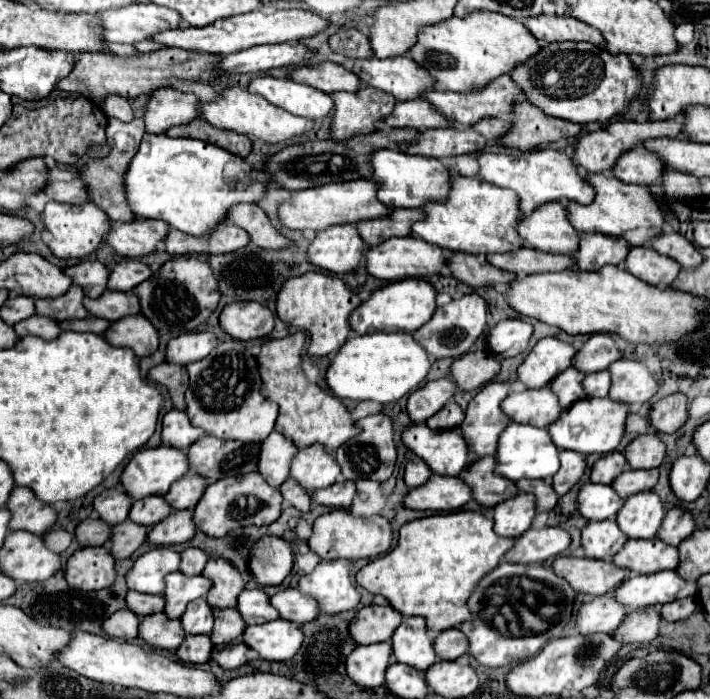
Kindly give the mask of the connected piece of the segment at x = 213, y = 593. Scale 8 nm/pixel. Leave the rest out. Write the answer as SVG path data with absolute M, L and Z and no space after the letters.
M213 557L207 563L203 575L213 581L213 589L207 595L207 603L211 607L227 609L237 605L237 597L245 589L245 581L233 563L229 563L227 559Z

